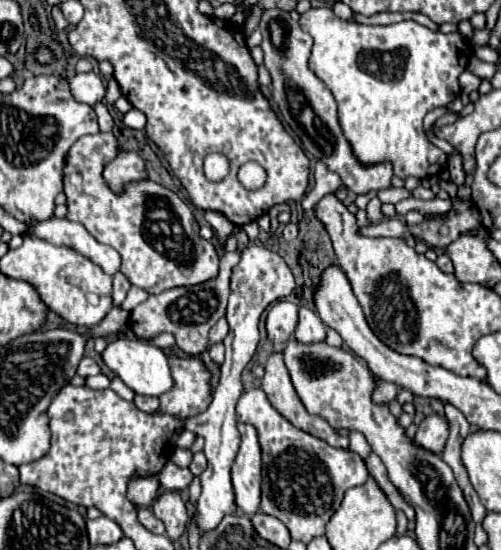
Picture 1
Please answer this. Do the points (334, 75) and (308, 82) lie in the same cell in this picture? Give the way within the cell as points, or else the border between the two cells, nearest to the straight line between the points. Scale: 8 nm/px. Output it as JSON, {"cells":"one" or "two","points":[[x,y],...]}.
{"cells":"two","points":[[301,28],[308,32],[313,39],[309,68],[332,92],[337,103],[338,117],[342,130]]}

